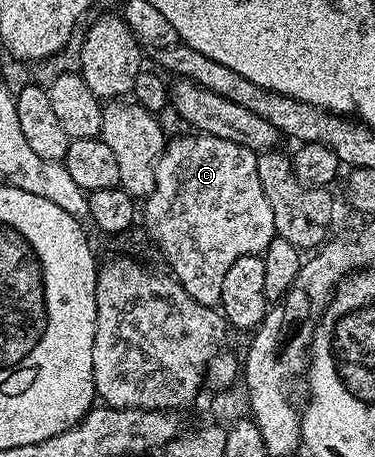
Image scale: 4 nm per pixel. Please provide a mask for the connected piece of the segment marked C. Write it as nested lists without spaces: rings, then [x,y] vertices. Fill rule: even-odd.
[[[186,132],[179,138],[171,137],[166,143],[166,149],[162,151],[160,160],[156,166],[156,184],[153,192],[144,200],[146,206],[146,230],[150,233],[152,241],[158,245],[158,250],[162,253],[162,258],[167,262],[169,273],[196,300],[205,306],[217,307],[222,301],[224,292],[224,275],[227,274],[228,268],[240,260],[240,256],[263,255],[268,248],[268,244],[276,236],[274,233],[274,221],[272,220],[272,208],[268,205],[268,196],[264,196],[264,188],[260,185],[260,176],[258,175],[258,154],[248,149],[247,146],[232,144],[232,140],[220,140],[220,136],[208,136],[198,132]]]

